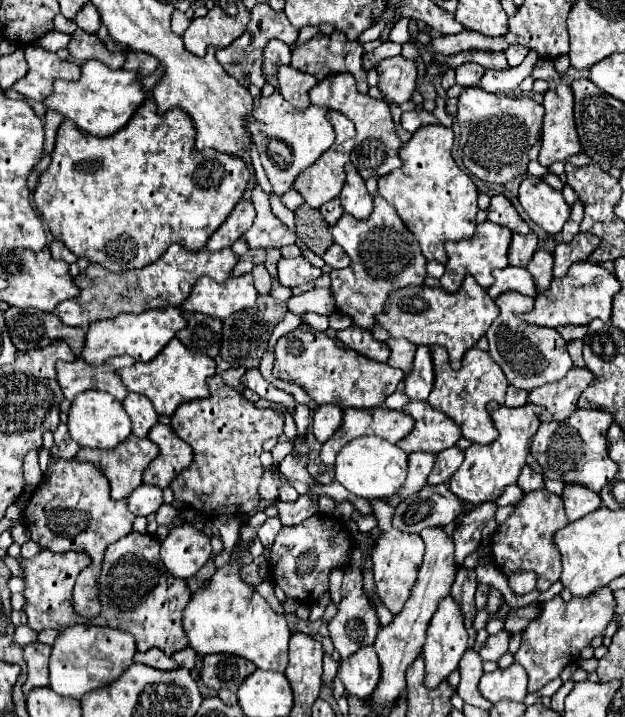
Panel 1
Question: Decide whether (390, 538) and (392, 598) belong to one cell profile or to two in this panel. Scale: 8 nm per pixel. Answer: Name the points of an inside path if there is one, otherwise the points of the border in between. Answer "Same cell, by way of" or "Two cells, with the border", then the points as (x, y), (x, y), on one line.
Same cell, by way of (395, 560)

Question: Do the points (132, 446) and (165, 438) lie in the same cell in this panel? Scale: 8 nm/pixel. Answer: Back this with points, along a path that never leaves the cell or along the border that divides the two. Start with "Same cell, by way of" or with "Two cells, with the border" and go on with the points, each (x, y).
Two cells, with the border (142, 484), (144, 472), (160, 453), (159, 446), (155, 445), (148, 438)

